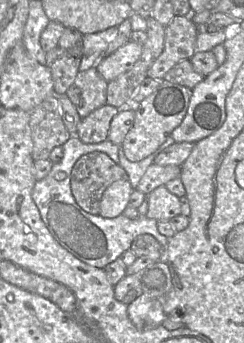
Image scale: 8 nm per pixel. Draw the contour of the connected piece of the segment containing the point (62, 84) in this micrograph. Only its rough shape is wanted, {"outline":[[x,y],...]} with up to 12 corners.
{"outline":[[82,40],[46,53],[53,93],[73,84],[83,56]]}

